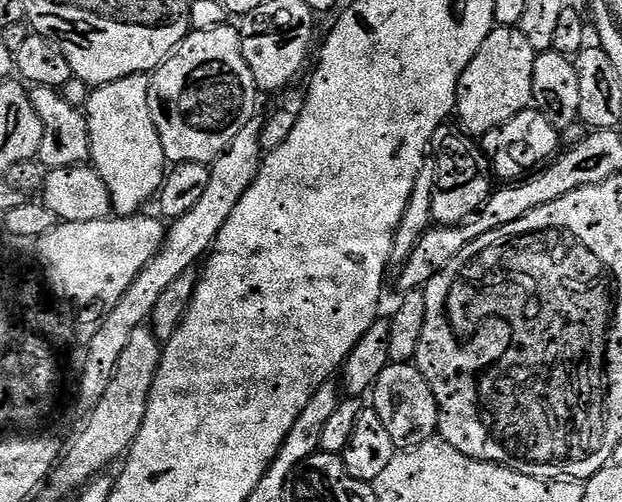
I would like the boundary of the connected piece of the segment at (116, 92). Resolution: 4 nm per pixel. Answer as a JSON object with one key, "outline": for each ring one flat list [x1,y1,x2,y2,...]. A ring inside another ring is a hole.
{"outline":[[131,75,118,81,110,81,106,85,95,88,89,94,86,114,90,125,91,166,99,171,102,181,110,189,112,209,117,216,138,215,145,210,148,202,155,200,164,184,166,160,158,129,154,125,154,117,150,113,150,79,148,75]]}

